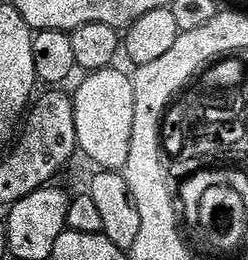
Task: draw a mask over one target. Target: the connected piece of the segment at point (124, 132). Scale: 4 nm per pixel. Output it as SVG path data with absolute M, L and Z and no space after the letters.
M118 68L94 70L81 82L77 94L72 95L75 108L75 132L77 133L77 148L82 155L86 154L102 171L124 171L127 156L131 156L131 132L135 128L135 88L132 77Z

